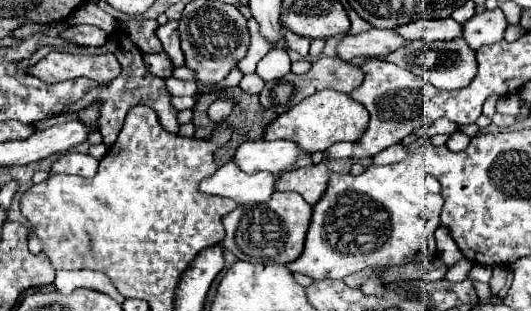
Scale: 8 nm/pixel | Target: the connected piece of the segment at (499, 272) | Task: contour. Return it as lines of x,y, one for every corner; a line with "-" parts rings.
495,267
495,269
493,269
493,277
491,277
491,281
489,281
489,287
491,287
491,293
493,293
493,295
497,295
497,293
503,289
507,275
509,275
509,269
507,269
507,267

